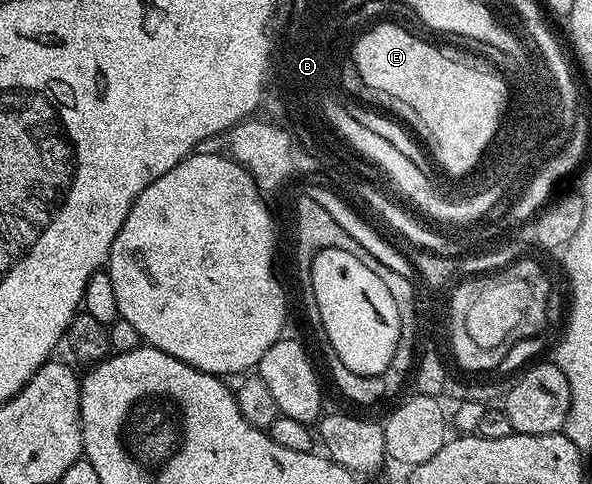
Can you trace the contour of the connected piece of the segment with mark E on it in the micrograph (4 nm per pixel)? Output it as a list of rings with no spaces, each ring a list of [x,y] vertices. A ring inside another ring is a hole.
[[[403,24],[379,25],[375,26],[376,33],[364,31],[364,41],[356,48],[356,61],[366,83],[373,85],[375,94],[385,93],[420,116],[419,124],[430,131],[434,142],[430,153],[440,169],[444,168],[452,177],[471,174],[481,164],[481,157],[494,140],[509,108],[507,83],[488,69],[475,69],[447,57],[432,46],[431,40],[409,33]],[[452,101],[460,101],[456,113],[452,113]],[[492,113],[496,113],[499,121],[492,121]],[[439,137],[444,137],[444,141],[437,141]],[[464,149],[472,149],[472,153],[464,153]]]

